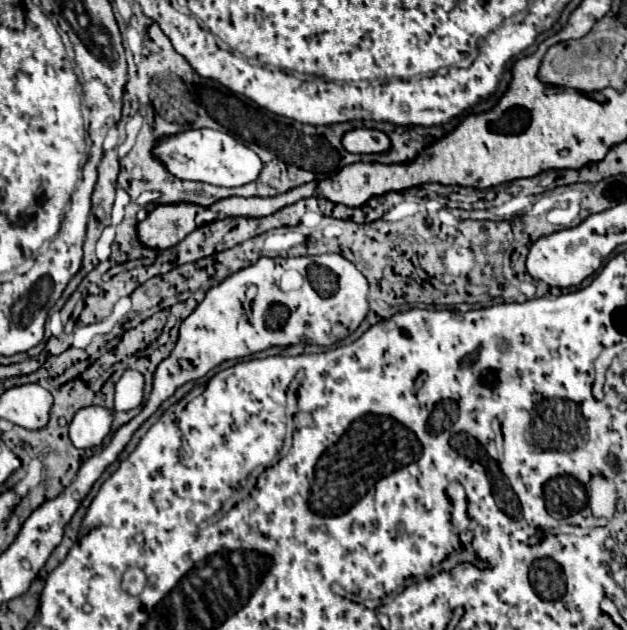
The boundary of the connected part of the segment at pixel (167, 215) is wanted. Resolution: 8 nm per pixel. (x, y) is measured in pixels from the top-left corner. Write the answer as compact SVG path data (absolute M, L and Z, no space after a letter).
M158 204L148 216L138 224L140 242L166 250L184 238L184 204Z

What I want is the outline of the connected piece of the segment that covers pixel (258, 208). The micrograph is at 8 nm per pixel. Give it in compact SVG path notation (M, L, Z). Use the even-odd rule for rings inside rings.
M302 184L298 188L292 188L284 194L272 196L272 198L230 196L228 200L218 202L212 208L206 208L204 212L200 212L196 218L196 224L202 226L202 224L212 222L222 216L258 216L258 218L270 216L270 212L276 212L278 208L284 208L286 204L294 204L300 198L308 198L308 196L314 196L314 184Z

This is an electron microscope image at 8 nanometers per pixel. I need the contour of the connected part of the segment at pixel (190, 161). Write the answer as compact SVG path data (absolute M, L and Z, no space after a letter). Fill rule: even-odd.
M210 128L160 136L152 146L152 156L160 160L166 170L180 180L196 180L216 186L242 186L254 182L262 170L262 162L250 148L242 146L232 136Z

